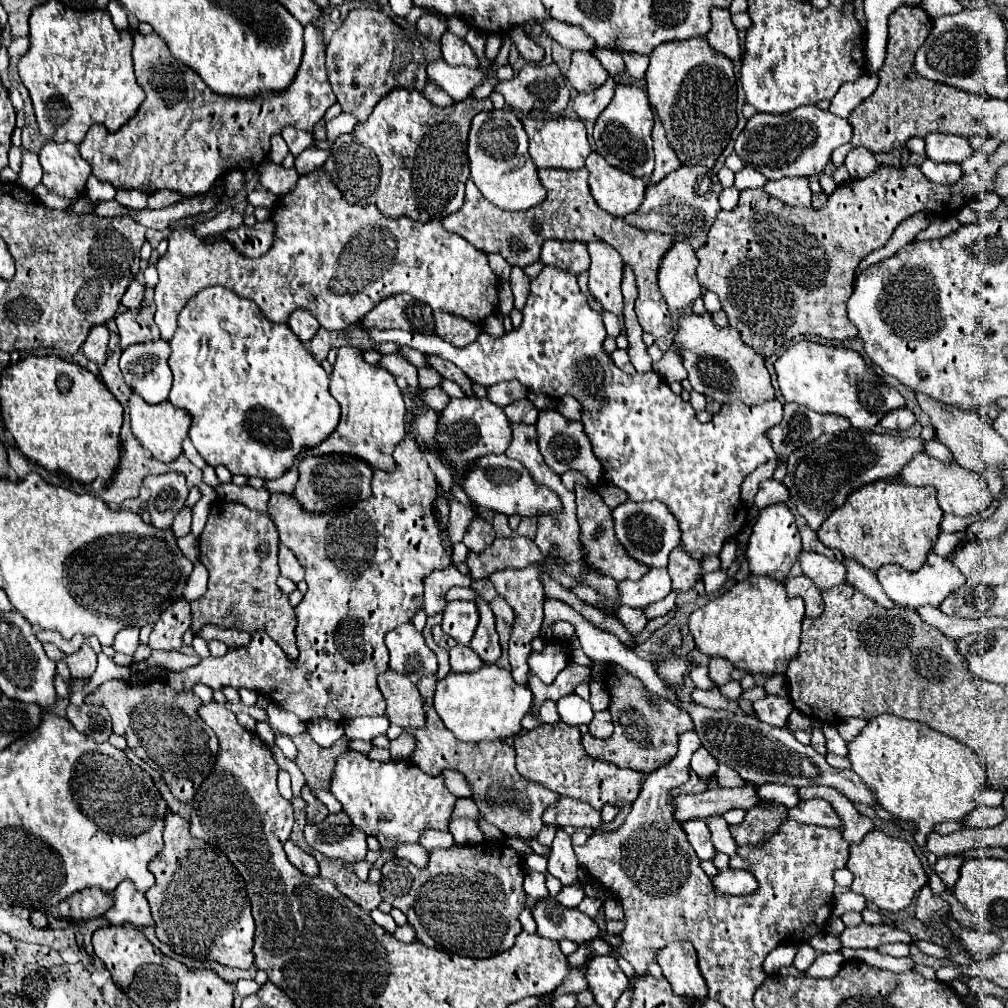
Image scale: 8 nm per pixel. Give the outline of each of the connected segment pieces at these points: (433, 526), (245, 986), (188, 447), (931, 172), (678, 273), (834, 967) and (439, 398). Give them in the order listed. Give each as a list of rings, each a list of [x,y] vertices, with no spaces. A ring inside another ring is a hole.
[[[406,436],[394,450],[396,470],[382,472],[372,480],[372,496],[354,504],[350,510],[338,514],[308,514],[300,508],[292,494],[268,494],[264,488],[256,490],[250,486],[222,484],[216,488],[218,496],[230,502],[242,502],[252,510],[268,512],[278,528],[280,542],[294,552],[306,572],[308,592],[302,602],[294,608],[298,628],[296,646],[300,650],[296,670],[286,666],[286,654],[266,632],[254,632],[252,642],[242,648],[232,648],[222,658],[204,658],[198,666],[168,674],[168,684],[180,692],[202,682],[214,690],[214,700],[226,704],[226,696],[220,692],[226,686],[262,690],[274,704],[288,712],[294,712],[302,722],[314,722],[320,718],[334,722],[348,722],[356,716],[380,716],[384,714],[386,702],[378,690],[376,678],[388,670],[388,648],[384,644],[386,632],[412,620],[416,610],[422,608],[424,578],[440,568],[450,566],[450,548],[444,546],[440,528],[434,516],[434,472],[428,468],[424,456],[410,436]]]
[[[238,980],[238,984],[236,984],[236,994],[242,998],[246,998],[258,990],[260,990],[260,984],[256,980]]]
[[[188,438],[182,442],[182,448],[184,448],[184,456],[186,456],[194,466],[198,466],[198,468],[204,468],[204,466],[206,466],[206,462],[202,460],[202,456],[196,452],[196,448],[192,446],[192,442],[190,442]]]
[[[924,160],[920,170],[924,176],[928,176],[928,180],[936,184],[956,184],[962,178],[960,164],[938,164],[932,160]]]
[[[676,242],[662,258],[658,270],[658,286],[670,312],[682,312],[702,296],[702,286],[696,278],[698,258],[686,242]]]
[[[818,954],[814,964],[806,970],[806,976],[810,978],[832,978],[838,974],[838,970],[844,964],[844,956],[842,954]]]
[[[436,386],[436,388],[426,390],[426,392],[422,394],[422,400],[426,400],[426,408],[436,410],[436,412],[444,410],[444,406],[450,402],[448,394],[446,394],[442,388],[438,388],[438,386]]]

